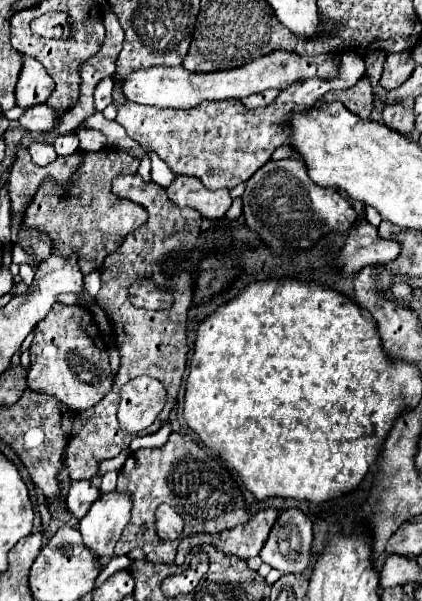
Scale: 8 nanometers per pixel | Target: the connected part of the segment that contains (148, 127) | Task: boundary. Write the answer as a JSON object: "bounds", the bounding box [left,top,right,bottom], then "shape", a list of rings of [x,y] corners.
{"bounds":[115,54,365,190],"shape":[[[341,54],[337,76],[333,78],[309,78],[295,82],[279,98],[265,108],[247,110],[241,100],[213,100],[201,102],[199,106],[187,110],[173,108],[153,108],[133,102],[119,106],[115,118],[127,134],[145,150],[155,152],[177,176],[195,176],[209,190],[235,188],[241,182],[247,182],[265,162],[271,160],[271,154],[289,140],[289,122],[295,112],[307,112],[317,98],[329,90],[351,88],[357,78],[365,74],[365,62],[359,54]]]}

